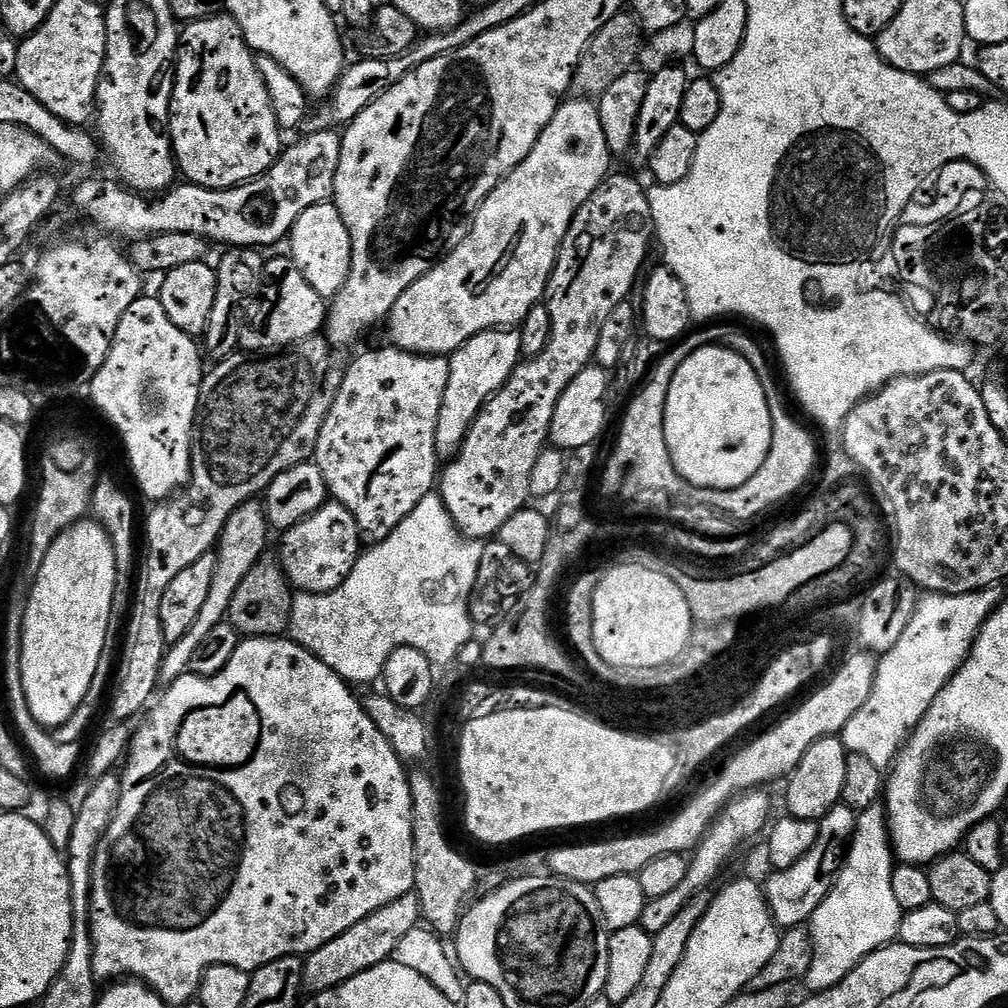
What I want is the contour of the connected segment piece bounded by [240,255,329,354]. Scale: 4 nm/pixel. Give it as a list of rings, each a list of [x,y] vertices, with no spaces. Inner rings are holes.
[[[287,255],[269,259],[264,266],[264,275],[262,296],[268,299],[268,320],[249,323],[244,327],[240,335],[241,349],[268,354],[273,350],[289,348],[292,344],[325,331],[329,305],[318,294],[318,290],[306,282],[302,270],[298,270],[293,260]]]

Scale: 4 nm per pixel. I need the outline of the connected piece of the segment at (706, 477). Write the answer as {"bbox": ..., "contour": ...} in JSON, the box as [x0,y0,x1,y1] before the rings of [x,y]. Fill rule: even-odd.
{"bbox":[664,346,772,492],"contour":[[[731,346],[693,347],[670,382],[664,433],[674,466],[696,488],[721,492],[750,482],[772,445],[770,406],[754,366]]]}

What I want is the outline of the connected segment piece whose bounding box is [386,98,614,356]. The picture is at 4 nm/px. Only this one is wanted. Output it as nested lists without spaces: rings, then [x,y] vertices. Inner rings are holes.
[[[588,98],[565,99],[557,108],[554,118],[546,126],[546,130],[542,130],[538,142],[534,142],[534,150],[530,150],[530,154],[526,154],[523,162],[510,175],[502,178],[502,182],[498,182],[498,186],[494,186],[494,190],[488,195],[486,202],[482,202],[468,237],[445,260],[439,260],[425,276],[418,278],[418,282],[414,282],[414,286],[410,286],[410,290],[406,290],[406,294],[402,294],[402,298],[398,298],[391,316],[386,321],[387,327],[392,327],[391,343],[397,348],[405,348],[407,352],[415,352],[418,356],[448,356],[457,352],[466,342],[470,342],[470,338],[488,332],[491,328],[512,330],[523,324],[526,314],[530,314],[532,307],[545,299],[548,280],[552,277],[560,247],[570,230],[572,219],[576,217],[578,210],[586,202],[586,198],[590,198],[590,194],[594,194],[594,190],[598,190],[601,182],[608,179],[610,175],[608,167],[612,163],[614,163],[614,157],[606,146],[606,134],[602,134],[602,118],[599,107]]]

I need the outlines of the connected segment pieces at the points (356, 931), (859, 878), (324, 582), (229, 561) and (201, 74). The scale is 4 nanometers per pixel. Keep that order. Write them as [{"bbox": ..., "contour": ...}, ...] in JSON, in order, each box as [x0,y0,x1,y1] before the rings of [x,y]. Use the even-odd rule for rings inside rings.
[{"bbox":[304,891,421,994],"contour":[[[416,891],[402,894],[402,898],[394,898],[386,906],[374,910],[362,922],[350,926],[338,938],[326,942],[318,950],[308,953],[304,960],[304,987],[309,993],[315,994],[336,988],[342,982],[362,974],[379,964],[389,963],[395,953],[398,942],[410,934],[410,930],[421,927],[420,899]]]},{"bbox":[806,806,902,993],"contour":[[[880,806],[867,808],[865,812],[857,815],[856,832],[852,836],[852,843],[848,846],[848,857],[836,876],[830,894],[822,902],[822,906],[814,910],[810,921],[812,945],[816,957],[806,977],[809,993],[825,992],[838,986],[838,982],[845,980],[867,956],[874,954],[880,948],[887,948],[899,937],[902,913],[894,898],[894,890],[890,883],[893,867],[894,853],[892,841],[888,835],[888,813]]]},{"bbox":[278,502,362,594],"contour":[[[335,502],[322,505],[315,514],[287,529],[283,536],[284,541],[280,544],[278,559],[284,568],[284,573],[288,575],[289,585],[300,592],[326,594],[330,590],[342,586],[342,582],[346,582],[346,578],[350,578],[350,570],[354,570],[357,558],[362,555],[362,547],[360,548],[362,537],[354,514],[350,514],[350,510],[346,510],[346,506]]]},{"bbox":[160,500,270,685],"contour":[[[248,500],[242,506],[238,506],[238,510],[234,510],[234,514],[230,514],[220,535],[218,549],[215,551],[216,569],[214,570],[214,582],[210,582],[210,594],[202,606],[202,611],[198,613],[198,619],[194,621],[194,626],[190,626],[190,630],[186,630],[185,637],[180,638],[174,644],[167,645],[164,661],[160,667],[161,685],[173,684],[179,676],[185,675],[190,666],[190,657],[195,653],[196,647],[204,641],[206,634],[210,634],[210,630],[214,630],[214,626],[225,623],[230,610],[230,602],[234,602],[234,594],[238,590],[242,578],[246,578],[246,574],[250,574],[250,570],[254,570],[254,562],[258,562],[258,558],[265,555],[267,548],[264,547],[268,544],[268,532],[270,533],[270,525],[263,503]]]},{"bbox":[168,14,282,188],"contour":[[[221,14],[211,16],[205,20],[194,20],[185,23],[180,32],[180,43],[176,50],[174,67],[176,69],[176,81],[172,91],[172,115],[168,121],[168,132],[172,137],[172,151],[176,157],[176,167],[179,175],[187,183],[210,188],[232,188],[263,175],[264,171],[280,157],[282,151],[280,136],[282,136],[282,130],[274,118],[274,110],[270,106],[270,94],[266,94],[266,86],[262,86],[262,74],[258,74],[256,56],[252,49],[249,48],[248,43],[244,41],[242,30],[234,17],[231,14]]]}]

